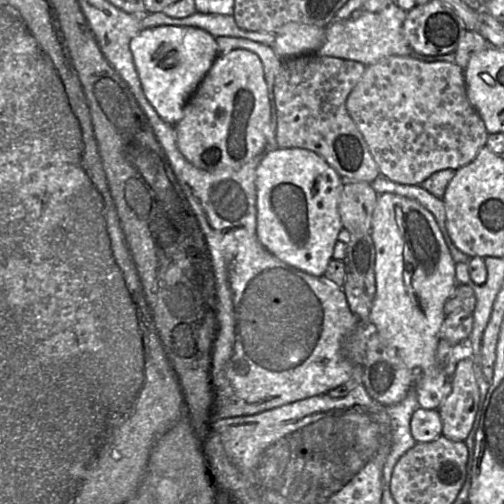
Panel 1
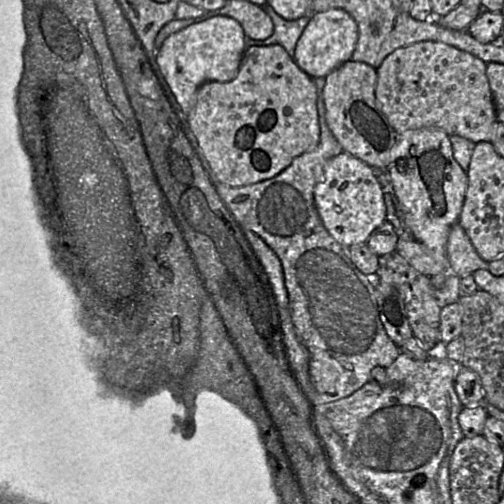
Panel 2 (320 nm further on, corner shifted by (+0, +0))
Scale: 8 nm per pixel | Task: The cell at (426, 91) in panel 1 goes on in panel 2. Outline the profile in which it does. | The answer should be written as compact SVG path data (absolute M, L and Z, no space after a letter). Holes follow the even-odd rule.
M423 41L390 53L376 73L376 104L398 135L408 130L436 127L449 136L458 135L475 144L493 140L498 121L486 76L486 63L480 59L443 42Z

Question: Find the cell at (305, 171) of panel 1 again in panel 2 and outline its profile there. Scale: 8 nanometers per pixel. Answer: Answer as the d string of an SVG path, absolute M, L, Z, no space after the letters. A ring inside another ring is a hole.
M340 153L325 166L324 177L314 189L314 202L329 234L343 247L366 244L370 234L386 221L384 192L375 170L360 159Z

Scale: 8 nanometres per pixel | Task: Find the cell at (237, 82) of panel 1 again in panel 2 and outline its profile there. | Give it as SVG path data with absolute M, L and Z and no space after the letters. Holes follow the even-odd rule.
M280 45L248 47L244 54L239 71L234 79L228 82L206 82L196 92L196 102L189 115L188 139L195 149L205 170L214 181L229 187L242 187L256 184L275 177L285 170L298 156L315 149L320 141L320 124L317 102L319 90L316 82L295 62L294 58Z

